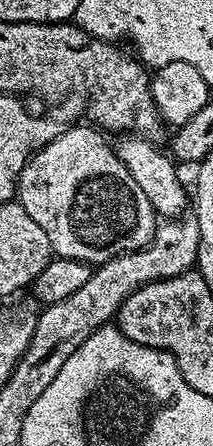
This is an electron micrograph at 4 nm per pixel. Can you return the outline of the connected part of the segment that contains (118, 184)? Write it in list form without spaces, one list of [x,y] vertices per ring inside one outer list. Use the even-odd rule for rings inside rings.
[[[90,124],[75,125],[72,129],[60,132],[58,135],[43,146],[27,160],[27,165],[21,171],[19,176],[19,188],[17,190],[17,200],[21,207],[25,207],[25,211],[29,211],[29,216],[36,221],[37,227],[41,227],[41,231],[45,231],[45,235],[49,235],[49,243],[51,244],[51,252],[55,257],[64,257],[65,259],[77,259],[84,261],[86,265],[98,267],[105,264],[106,261],[112,261],[114,257],[120,257],[126,253],[132,253],[138,249],[144,249],[151,244],[151,240],[155,238],[157,228],[157,214],[155,209],[149,203],[149,199],[145,195],[145,191],[141,191],[141,187],[137,187],[137,179],[133,179],[133,175],[129,175],[129,171],[125,167],[125,163],[121,163],[121,159],[115,154],[114,148],[109,144],[102,132],[98,128],[92,127]]]

